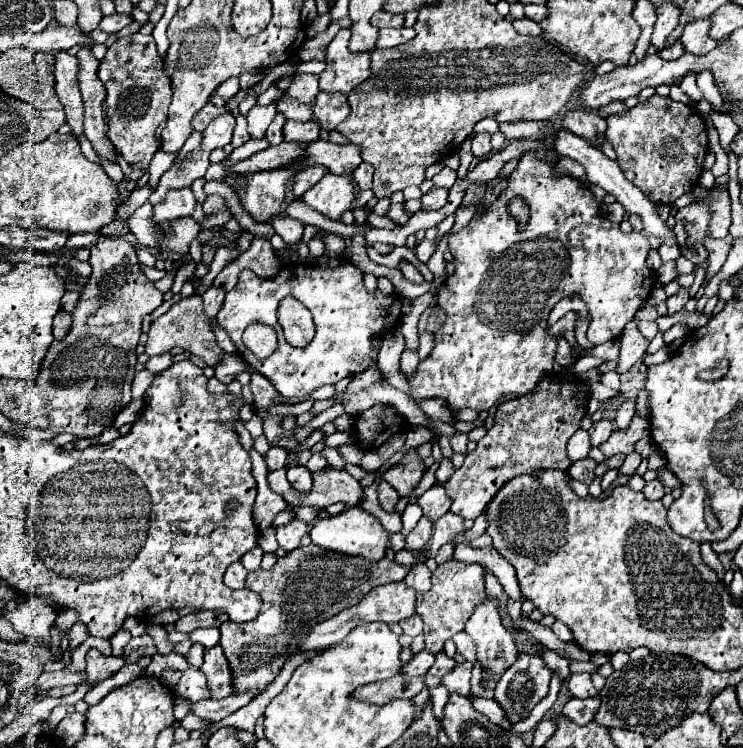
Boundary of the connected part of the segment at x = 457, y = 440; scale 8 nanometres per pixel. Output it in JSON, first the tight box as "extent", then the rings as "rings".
{"extent":[450,432,467,454],"rings":[[[456,432],[456,434],[450,439],[450,444],[455,453],[467,454],[467,434]]]}

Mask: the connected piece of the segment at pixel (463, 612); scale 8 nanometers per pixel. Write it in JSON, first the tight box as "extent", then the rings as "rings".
{"extent":[417,559,485,653],"rings":[[[453,559],[437,567],[433,573],[433,587],[427,593],[417,593],[417,615],[425,623],[423,635],[429,653],[443,651],[443,643],[463,631],[469,613],[473,613],[477,601],[481,601],[481,593],[485,593],[485,573],[481,573],[481,565],[467,565]]]}

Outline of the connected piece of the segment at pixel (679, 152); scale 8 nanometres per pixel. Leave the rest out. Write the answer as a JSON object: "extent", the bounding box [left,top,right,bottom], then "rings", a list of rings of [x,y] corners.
{"extent":[605,95,708,205],"rings":[[[653,95],[635,109],[609,117],[605,137],[617,153],[619,167],[635,173],[633,185],[655,205],[671,205],[677,197],[699,187],[703,159],[708,152],[708,134],[703,117],[691,105]]]}

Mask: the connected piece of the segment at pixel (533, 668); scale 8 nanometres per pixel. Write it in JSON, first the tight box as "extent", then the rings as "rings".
{"extent":[495,657,553,725],"rings":[[[517,657],[501,675],[495,687],[495,701],[505,711],[511,725],[529,717],[529,711],[547,697],[553,673],[541,657]]]}

